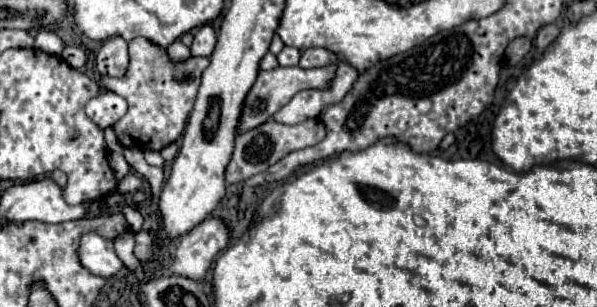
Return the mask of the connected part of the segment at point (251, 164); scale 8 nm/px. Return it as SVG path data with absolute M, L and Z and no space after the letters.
M311 118L311 120L305 120L305 122L295 124L295 126L279 124L275 120L267 120L261 126L247 130L247 132L237 136L235 152L233 152L233 158L227 166L227 182L229 184L245 182L251 176L265 172L269 166L277 164L285 154L295 152L295 150L303 150L307 146L315 146L317 142L321 142L321 138L325 138L325 126L319 118Z

